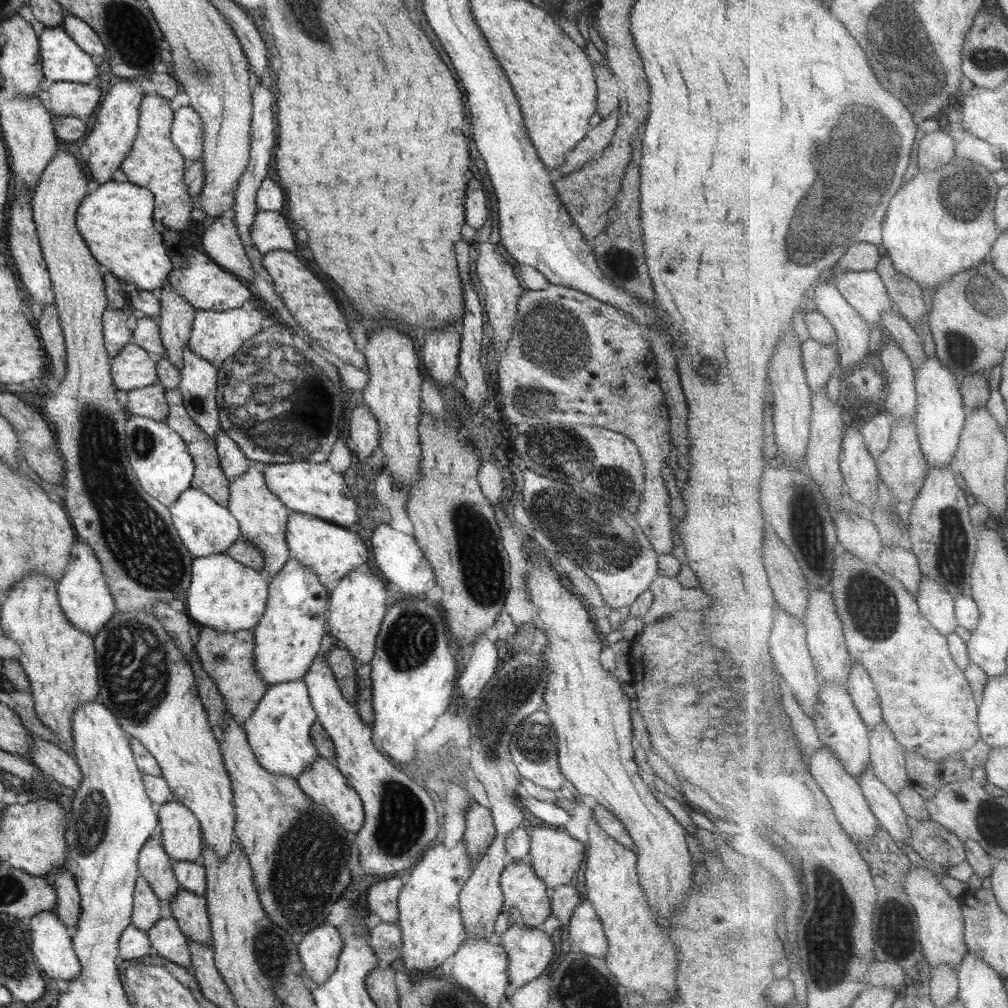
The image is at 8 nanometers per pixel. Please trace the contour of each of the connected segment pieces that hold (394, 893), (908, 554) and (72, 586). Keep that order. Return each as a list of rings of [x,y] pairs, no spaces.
[[[400,876],[372,884],[367,890],[367,906],[374,921],[396,923],[398,920],[397,898],[404,884]]]
[[[885,545],[879,564],[884,571],[898,577],[914,595],[920,594],[924,573],[920,564],[920,557],[912,551],[912,548]]]
[[[80,540],[72,545],[66,573],[57,581],[56,590],[58,602],[66,618],[72,625],[88,633],[88,635],[96,635],[96,632],[102,629],[108,619],[117,612],[114,597],[110,593],[108,581],[106,581],[106,577],[102,573],[102,565],[94,554],[94,549]]]

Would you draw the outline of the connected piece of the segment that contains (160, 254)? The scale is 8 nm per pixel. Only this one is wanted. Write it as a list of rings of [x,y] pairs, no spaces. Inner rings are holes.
[[[105,181],[92,194],[85,195],[77,210],[76,227],[82,239],[90,246],[92,256],[102,266],[106,266],[113,276],[120,278],[121,282],[136,286],[136,291],[129,293],[130,304],[135,310],[140,310],[144,316],[158,318],[161,309],[160,300],[152,295],[152,290],[164,286],[172,271],[172,262],[164,250],[162,236],[154,230],[152,212],[154,212],[154,195],[150,194],[147,188],[134,186],[130,181]]]

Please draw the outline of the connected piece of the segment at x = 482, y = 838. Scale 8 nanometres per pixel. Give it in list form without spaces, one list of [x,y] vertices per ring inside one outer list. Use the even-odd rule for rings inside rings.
[[[471,801],[465,812],[466,831],[462,838],[468,857],[477,861],[478,857],[486,853],[486,849],[495,837],[495,823],[490,809],[480,802]]]

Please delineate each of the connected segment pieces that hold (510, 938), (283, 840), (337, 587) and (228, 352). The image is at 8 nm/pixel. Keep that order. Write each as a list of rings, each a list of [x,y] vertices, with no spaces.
[[[513,924],[500,934],[500,944],[508,955],[508,976],[516,988],[539,978],[552,956],[557,940],[540,928]]]
[[[226,711],[226,716],[223,719],[223,726],[221,727],[220,738],[218,738],[219,748],[222,756],[222,763],[226,770],[228,770],[228,776],[232,782],[232,790],[234,792],[234,808],[235,808],[235,842],[242,847],[242,851],[246,853],[246,858],[250,861],[250,866],[253,872],[254,885],[256,885],[256,890],[259,892],[260,903],[264,907],[264,911],[268,913],[268,917],[272,919],[272,923],[278,925],[280,928],[284,928],[287,933],[296,934],[306,934],[304,932],[310,931],[318,927],[318,925],[327,921],[327,916],[333,909],[333,904],[341,899],[346,898],[346,892],[349,890],[350,884],[353,884],[352,876],[350,876],[350,870],[348,870],[348,856],[350,856],[350,846],[348,842],[352,842],[352,836],[342,827],[340,824],[335,822],[335,819],[322,809],[322,805],[314,803],[304,791],[300,788],[298,781],[292,776],[274,774],[270,771],[264,769],[256,759],[253,754],[251,747],[248,744],[248,737],[246,737],[246,732],[242,725],[240,725],[232,716],[228,715]]]
[[[376,570],[348,572],[330,587],[330,598],[326,614],[328,635],[344,642],[344,648],[352,654],[356,662],[369,663],[374,658],[376,637],[380,632],[387,608],[389,607],[389,590],[386,582]]]
[[[240,307],[224,312],[197,310],[192,322],[188,346],[194,353],[218,369],[226,358],[230,358],[250,338],[256,336],[264,328],[262,322],[264,322],[264,314],[261,310],[250,307],[246,310],[242,310]]]

